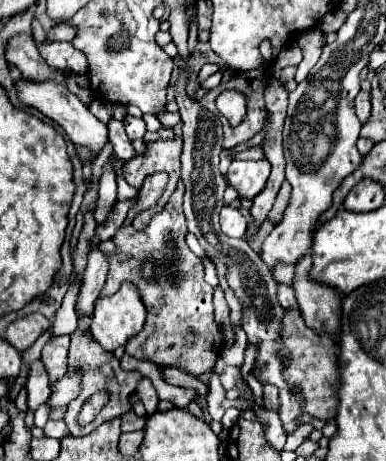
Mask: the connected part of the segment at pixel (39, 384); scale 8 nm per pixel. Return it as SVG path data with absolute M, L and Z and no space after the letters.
M41 360L31 366L31 374L27 378L27 390L29 390L27 410L31 410L31 412L35 412L47 400L47 396L51 396L49 378L47 378L47 372L45 372Z

